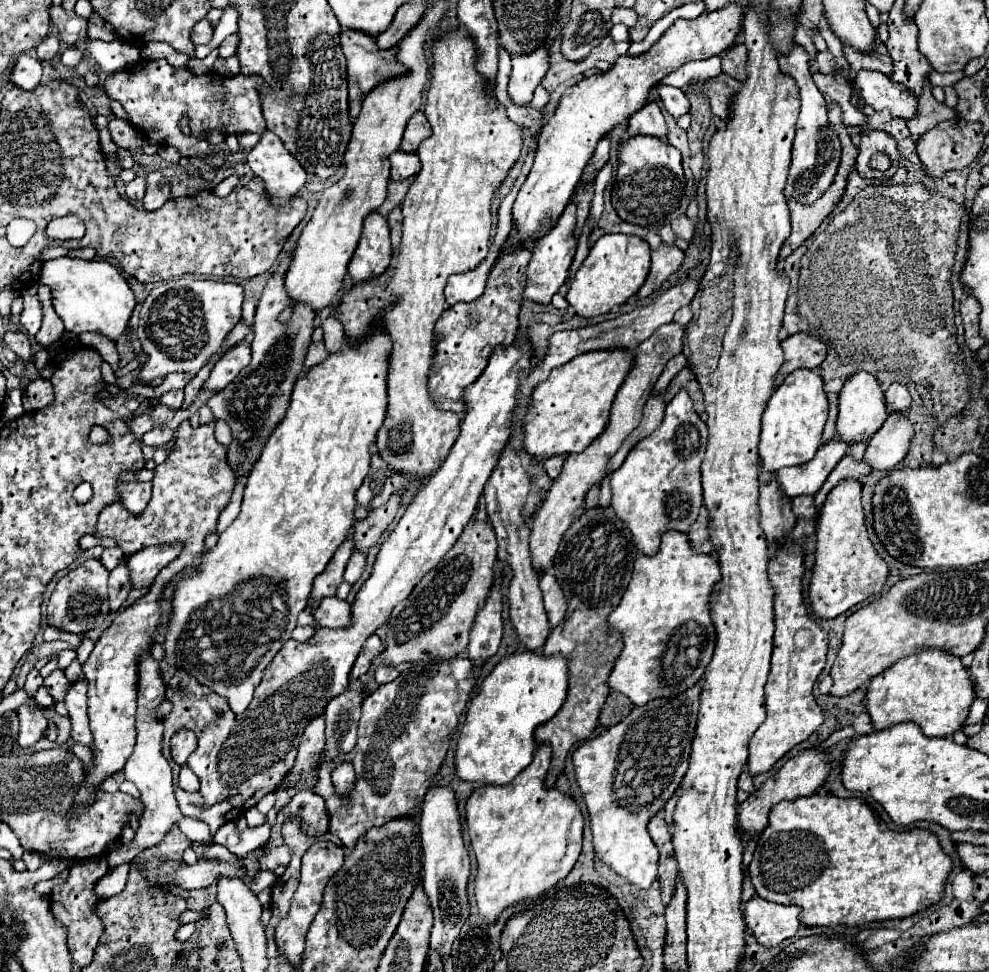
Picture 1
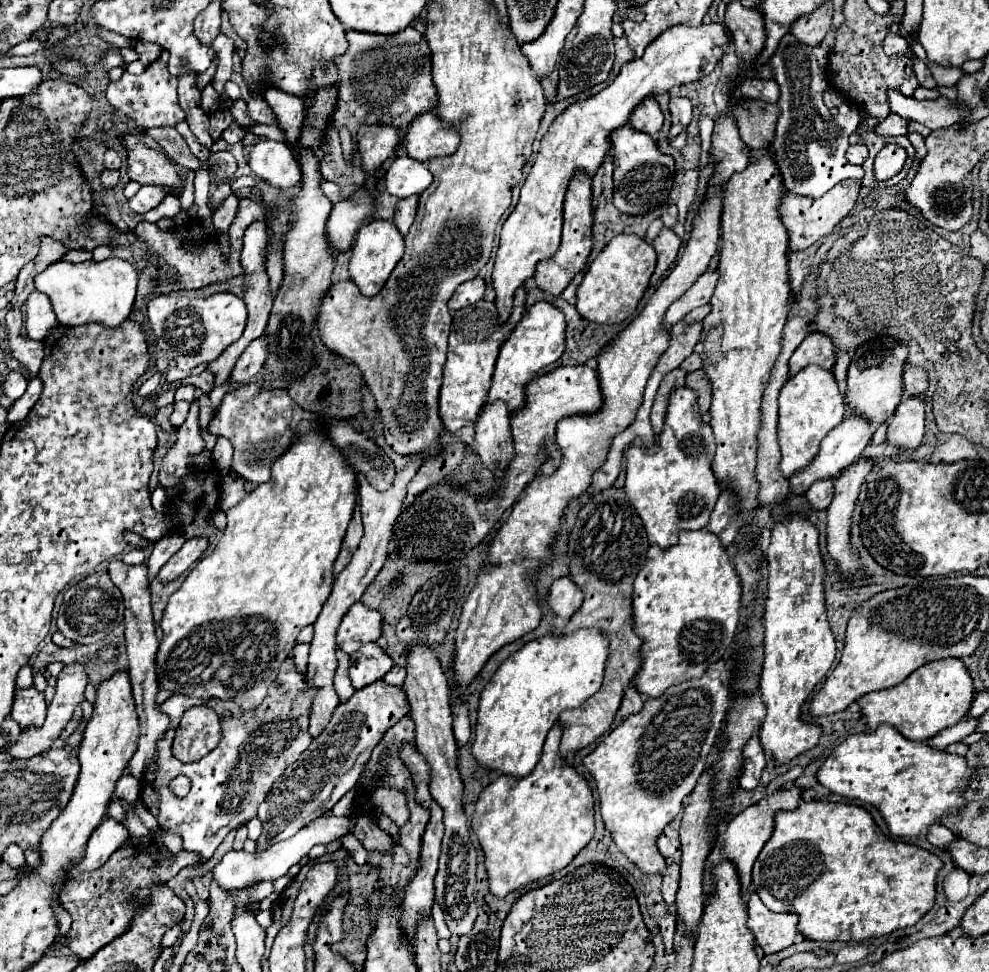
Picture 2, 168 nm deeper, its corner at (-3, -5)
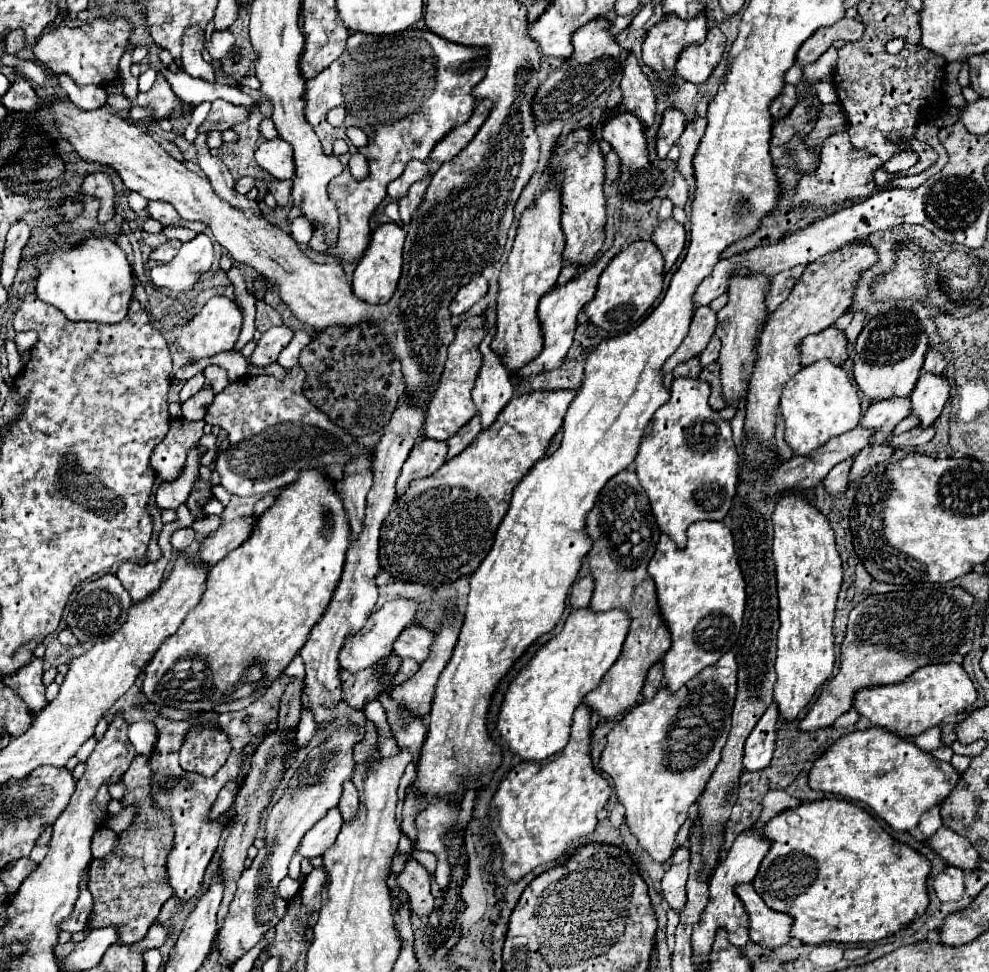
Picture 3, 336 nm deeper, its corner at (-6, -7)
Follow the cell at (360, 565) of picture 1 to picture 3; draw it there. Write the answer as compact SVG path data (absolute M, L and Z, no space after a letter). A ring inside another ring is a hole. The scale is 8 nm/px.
M431 439L419 441L411 449L403 465L401 477L397 481L397 495L403 495L403 491L411 485L411 481L433 475L445 461L447 461L447 443L431 441Z

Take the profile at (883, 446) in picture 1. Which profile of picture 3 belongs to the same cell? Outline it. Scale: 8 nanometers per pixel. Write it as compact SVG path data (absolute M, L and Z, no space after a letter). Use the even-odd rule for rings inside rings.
M925 373L919 377L911 401L913 401L913 415L919 417L919 425L931 425L943 411L943 405L949 399L949 379L945 375Z

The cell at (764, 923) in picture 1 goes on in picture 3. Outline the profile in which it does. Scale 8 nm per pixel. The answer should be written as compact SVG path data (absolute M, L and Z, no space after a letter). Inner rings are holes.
M743 883L735 887L735 893L739 893L739 899L743 901L749 917L749 937L753 943L769 949L777 949L785 945L791 935L791 917L785 913L777 913L765 905L765 901L757 895L751 883Z

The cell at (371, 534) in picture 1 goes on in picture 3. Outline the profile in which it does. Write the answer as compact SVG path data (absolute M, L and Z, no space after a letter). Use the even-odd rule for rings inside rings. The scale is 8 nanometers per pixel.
M475 413L475 417L467 425L463 425L453 437L447 439L449 459L453 459L455 455L459 455L479 435L479 431L481 431L481 417L479 417L479 413Z

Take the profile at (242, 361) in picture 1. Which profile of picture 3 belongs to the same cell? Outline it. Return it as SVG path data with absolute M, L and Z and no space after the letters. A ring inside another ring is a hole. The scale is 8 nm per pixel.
M287 325L271 327L257 341L257 347L255 347L253 355L249 357L249 361L257 367L265 367L269 363L275 363L277 355L289 345L291 339L293 339L293 331Z

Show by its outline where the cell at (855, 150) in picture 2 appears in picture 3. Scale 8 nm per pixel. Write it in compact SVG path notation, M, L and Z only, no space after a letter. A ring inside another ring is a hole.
M845 131L833 133L823 141L819 169L813 175L801 177L801 181L793 193L793 201L795 201L795 205L809 203L811 207L831 207L839 199L865 199L867 195L871 195L875 191L873 171L877 167L881 167L879 157L855 149Z

